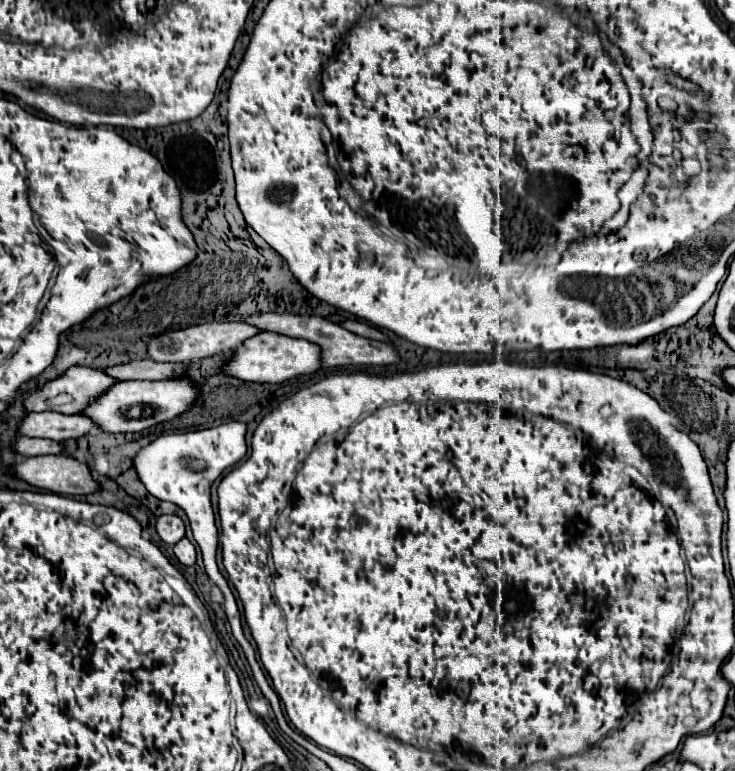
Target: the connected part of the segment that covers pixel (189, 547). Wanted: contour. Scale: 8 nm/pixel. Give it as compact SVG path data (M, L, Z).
M185 536L185 538L181 538L181 542L179 542L179 544L175 544L175 546L173 546L173 550L175 550L175 556L179 558L179 562L181 562L181 564L185 564L185 566L193 566L193 564L195 564L197 552L195 552L195 546L189 542L189 538L187 538L187 536Z

